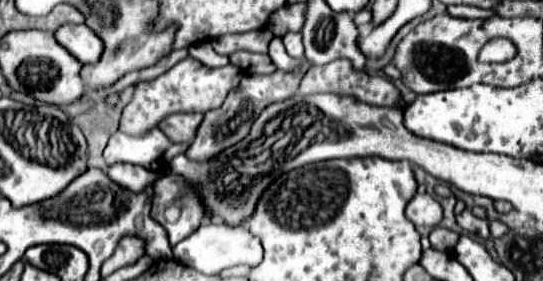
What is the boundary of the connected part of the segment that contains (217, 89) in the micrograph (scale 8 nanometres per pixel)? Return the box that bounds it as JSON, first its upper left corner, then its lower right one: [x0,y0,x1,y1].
[119,56,241,134]

